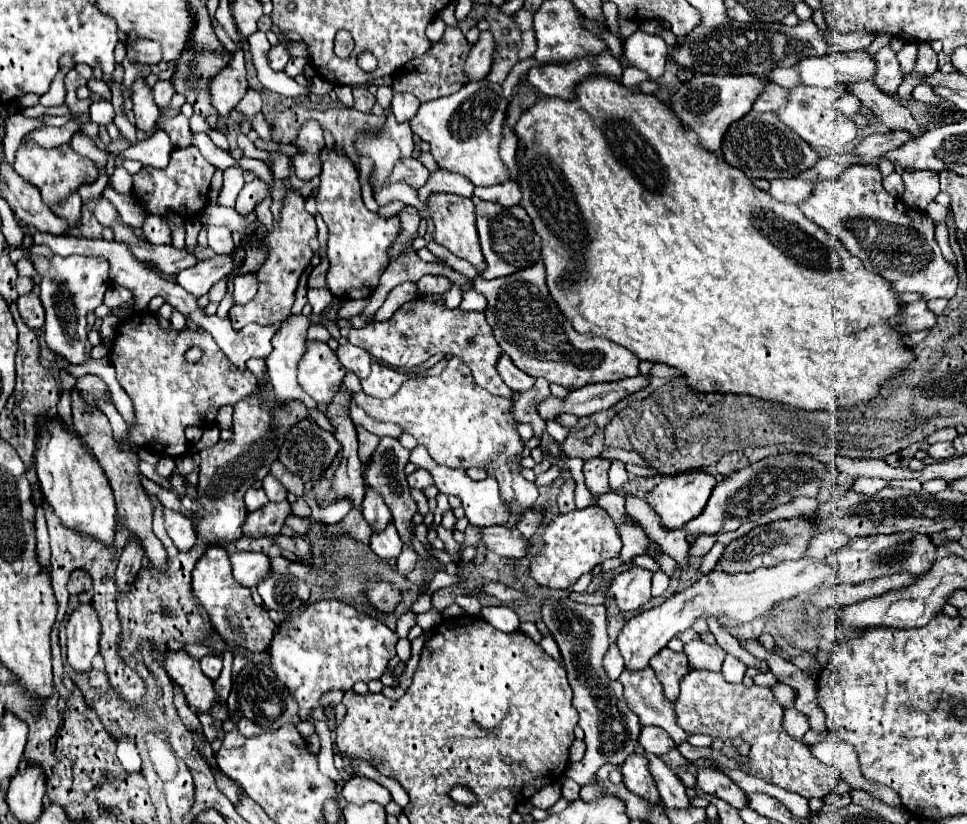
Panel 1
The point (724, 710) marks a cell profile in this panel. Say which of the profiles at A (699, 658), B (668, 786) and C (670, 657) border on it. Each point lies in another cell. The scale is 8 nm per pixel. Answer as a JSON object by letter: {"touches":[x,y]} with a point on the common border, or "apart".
{"A":{"touches":[707,670]},"B":"apart","C":{"touches":[679,687]}}

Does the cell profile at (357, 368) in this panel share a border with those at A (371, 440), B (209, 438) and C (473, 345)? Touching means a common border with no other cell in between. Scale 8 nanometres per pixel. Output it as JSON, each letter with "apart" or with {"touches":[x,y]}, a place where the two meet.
{"A":"apart","B":"apart","C":{"touches":[360,347]}}

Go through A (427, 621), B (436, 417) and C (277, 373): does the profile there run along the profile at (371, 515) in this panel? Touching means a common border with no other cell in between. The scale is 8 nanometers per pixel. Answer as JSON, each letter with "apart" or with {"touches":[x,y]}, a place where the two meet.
{"A":"apart","B":"apart","C":"apart"}

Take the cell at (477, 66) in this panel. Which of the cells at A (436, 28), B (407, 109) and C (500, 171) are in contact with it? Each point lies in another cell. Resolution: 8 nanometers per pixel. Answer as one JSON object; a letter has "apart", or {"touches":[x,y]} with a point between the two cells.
{"A":"apart","B":"apart","C":{"touches":[476,80]}}

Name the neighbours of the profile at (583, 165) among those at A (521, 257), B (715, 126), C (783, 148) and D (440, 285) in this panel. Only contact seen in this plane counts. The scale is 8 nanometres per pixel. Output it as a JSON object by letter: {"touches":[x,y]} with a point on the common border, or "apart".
{"A":{"touches":[532,228]},"B":{"touches":[692,129]},"C":{"touches":[734,167]},"D":"apart"}

